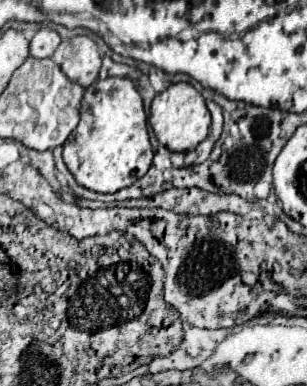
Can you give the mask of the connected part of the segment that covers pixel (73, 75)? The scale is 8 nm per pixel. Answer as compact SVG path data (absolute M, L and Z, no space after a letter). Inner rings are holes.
M82 35L62 41L56 53L52 55L52 59L70 81L82 87L88 87L98 79L102 65L98 45L90 37L82 37Z

